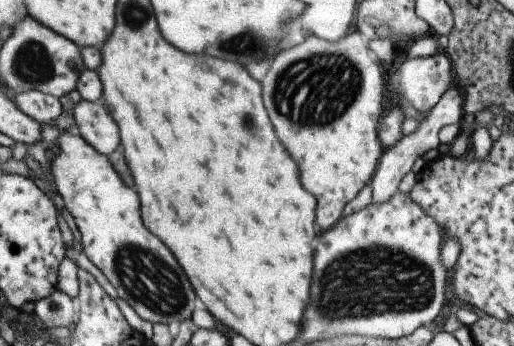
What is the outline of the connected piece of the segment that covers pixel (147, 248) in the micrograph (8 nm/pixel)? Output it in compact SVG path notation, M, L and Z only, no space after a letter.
M63 131L53 142L59 152L53 154L46 168L47 173L55 184L55 195L60 206L63 206L73 218L81 236L81 249L87 259L105 276L117 296L124 300L139 318L151 322L152 325L164 326L171 322L187 321L195 308L195 294L183 270L175 262L173 254L141 224L137 194L121 182L107 156L95 152L79 135Z

